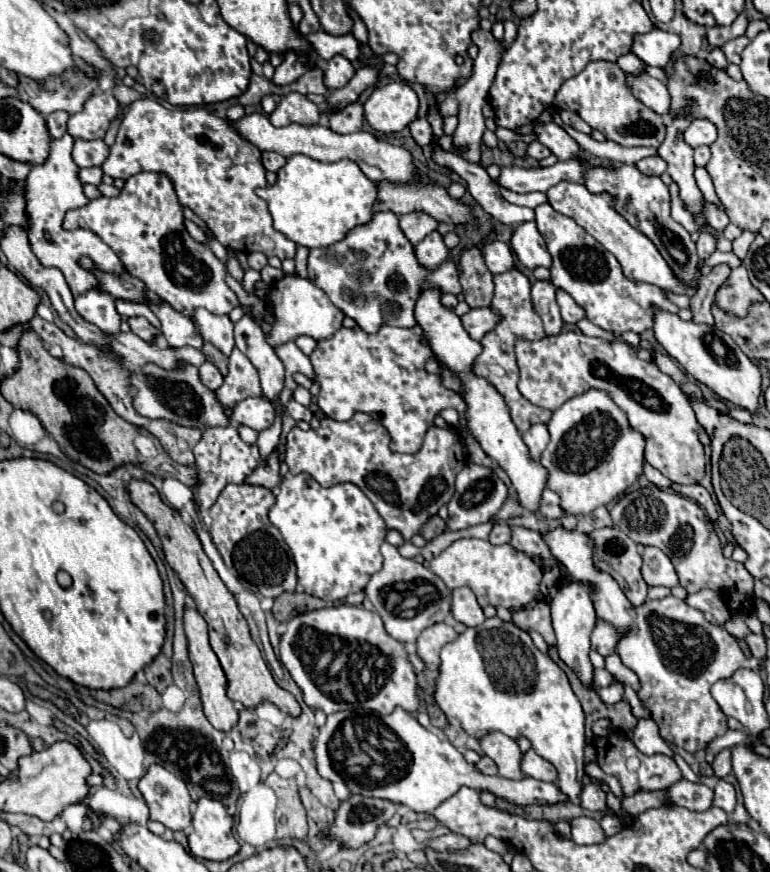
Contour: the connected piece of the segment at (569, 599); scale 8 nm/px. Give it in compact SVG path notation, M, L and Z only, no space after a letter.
M567 580L565 584L561 584L559 592L551 598L551 622L553 622L553 630L557 634L557 650L559 650L559 658L579 676L579 680L585 686L591 686L591 676L593 676L593 666L589 662L589 636L597 624L595 618L595 610L589 598L589 592L583 584L575 582L575 580Z

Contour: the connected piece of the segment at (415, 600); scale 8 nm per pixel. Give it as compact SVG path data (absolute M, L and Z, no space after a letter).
M383 542L381 554L383 568L375 576L371 576L365 586L365 594L373 602L373 608L383 616L385 630L399 642L413 646L417 636L427 626L445 622L451 616L451 590L447 588L447 584L443 584L443 580L439 580L439 576L435 576L435 572L431 572L431 568L403 558L389 542Z

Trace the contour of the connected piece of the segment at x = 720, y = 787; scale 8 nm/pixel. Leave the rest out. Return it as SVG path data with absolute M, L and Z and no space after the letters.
M719 780L717 786L715 786L715 798L713 798L713 804L723 808L727 814L731 814L735 810L735 786L725 782L725 780Z

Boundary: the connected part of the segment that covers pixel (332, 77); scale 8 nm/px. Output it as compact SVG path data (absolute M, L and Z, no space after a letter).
M333 56L327 62L327 70L325 70L325 84L335 90L335 88L343 88L355 74L353 64L345 58L345 56Z

